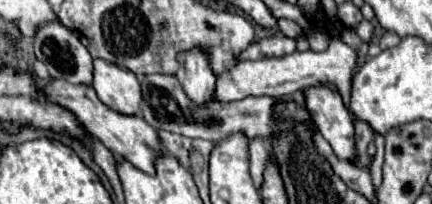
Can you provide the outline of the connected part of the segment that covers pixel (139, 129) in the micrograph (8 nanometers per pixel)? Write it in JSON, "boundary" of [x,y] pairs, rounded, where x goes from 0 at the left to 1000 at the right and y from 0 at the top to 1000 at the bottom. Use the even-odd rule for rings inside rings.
{"boundary":[[[120,382],[102,422],[97,451],[106,461],[111,500],[134,510],[134,520],[153,529],[157,549],[167,549],[176,569],[176,588],[194,618],[194,637],[208,667],[227,676],[259,755],[296,784],[306,814],[324,824],[338,853],[356,853],[356,775],[361,775],[361,755],[375,745],[375,716],[370,716],[370,676],[366,676],[361,637],[338,588],[329,588],[319,569],[264,549],[236,490],[227,490],[213,422],[199,422],[199,412],[162,412],[144,382]]]}

